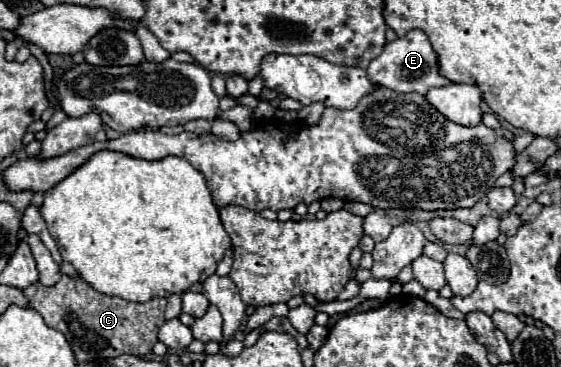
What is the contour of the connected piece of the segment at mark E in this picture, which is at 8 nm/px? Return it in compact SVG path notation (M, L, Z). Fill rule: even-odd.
M411 30L405 36L387 42L385 50L381 56L377 56L369 68L367 68L369 78L385 88L391 88L395 92L417 92L421 96L427 96L427 92L435 86L447 86L449 80L445 76L439 74L439 62L437 62L437 54L431 48L431 42L427 38L425 32L421 30Z

